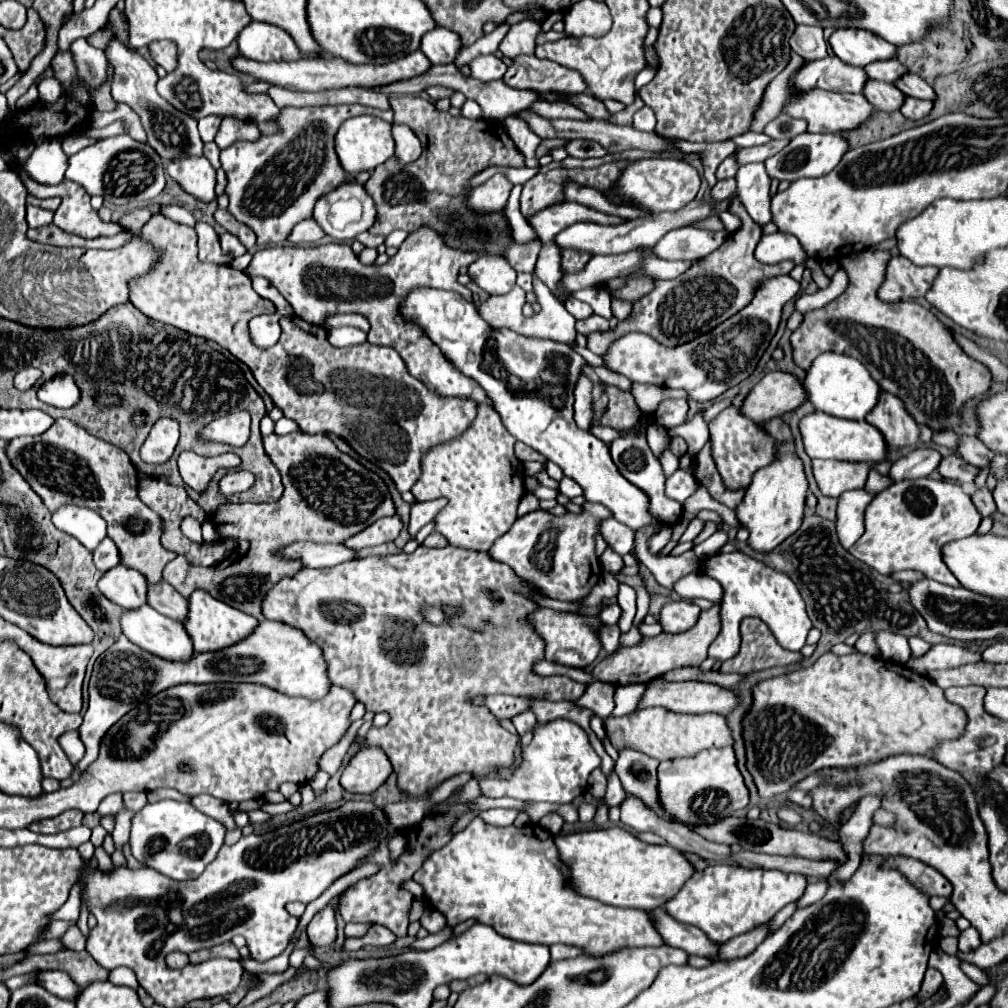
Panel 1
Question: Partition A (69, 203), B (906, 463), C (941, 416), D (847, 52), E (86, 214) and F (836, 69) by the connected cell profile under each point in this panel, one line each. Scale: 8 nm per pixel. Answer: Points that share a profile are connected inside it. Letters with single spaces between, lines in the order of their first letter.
A E
B
C
D
F

